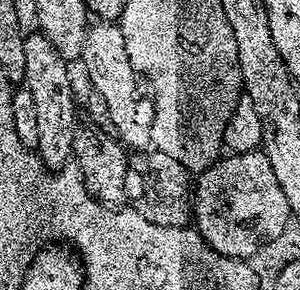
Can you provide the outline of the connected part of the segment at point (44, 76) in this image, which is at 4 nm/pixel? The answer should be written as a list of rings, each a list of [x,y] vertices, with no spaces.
[[[33,32],[32,35],[29,33],[25,37],[22,56],[24,57],[22,67],[24,82],[22,82],[22,86],[33,97],[34,120],[38,122],[34,150],[41,162],[56,168],[72,158],[71,145],[75,127],[78,125],[78,119],[76,119],[78,106],[77,103],[76,106],[72,103],[72,82],[68,79],[69,63],[57,54],[44,34],[39,32]]]

